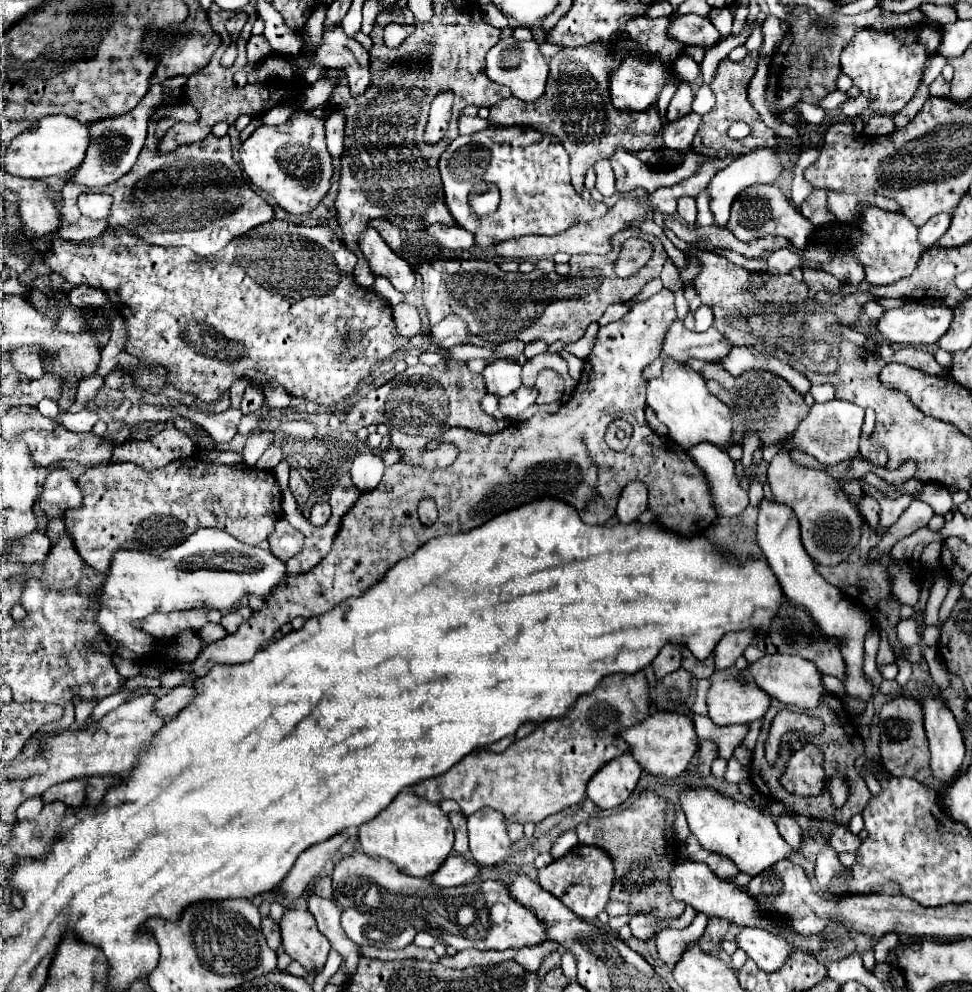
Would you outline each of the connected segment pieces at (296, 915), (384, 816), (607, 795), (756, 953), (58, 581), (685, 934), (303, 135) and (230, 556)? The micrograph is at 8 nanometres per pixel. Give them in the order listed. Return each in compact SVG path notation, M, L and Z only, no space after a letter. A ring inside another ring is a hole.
M285 910L279 926L285 952L311 976L319 974L325 966L331 946L319 932L313 914L309 910Z
M401 792L373 820L359 826L359 842L371 858L393 862L399 872L415 878L429 878L443 866L453 850L453 828L447 814L433 802L427 802L411 792Z
M623 754L607 762L587 784L587 796L599 808L615 808L623 804L635 790L641 766L631 754Z
M741 928L737 934L737 944L765 972L783 968L783 962L787 962L789 956L797 950L783 936L771 934L763 928Z
M65 532L43 562L43 576L41 576L43 588L55 592L73 588L79 582L81 568L83 568L83 560L75 552L75 546L69 534Z
M699 912L695 916L695 920L683 928L683 930L663 930L657 934L655 944L657 944L657 952L659 952L659 960L667 966L675 966L679 962L679 958L683 956L683 952L687 950L689 944L695 944L707 926L707 914Z
M297 112L283 126L259 126L239 146L243 170L249 180L269 192L277 206L289 214L309 214L327 196L333 178L333 158L325 144L325 120Z
M199 528L183 544L165 550L159 556L117 550L111 562L111 574L103 586L103 600L99 612L103 614L103 610L111 610L111 616L109 612L105 612L105 616L97 618L97 624L121 646L127 646L139 658L145 658L155 652L155 645L159 640L133 628L133 620L141 620L153 612L193 608L213 608L229 612L237 608L241 598L249 594L267 600L267 596L285 576L285 564L275 558L271 550L243 544L235 536L219 528Z

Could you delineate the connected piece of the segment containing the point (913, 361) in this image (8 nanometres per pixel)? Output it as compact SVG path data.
M901 348L897 350L893 356L891 356L891 362L901 362L901 364L907 364L909 368L915 368L915 370L921 370L925 374L931 374L931 376L939 376L943 372L943 366L937 364L935 356L925 352L925 350L915 350L915 348Z

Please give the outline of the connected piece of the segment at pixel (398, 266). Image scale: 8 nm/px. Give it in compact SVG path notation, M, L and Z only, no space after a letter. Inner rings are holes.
M367 228L361 234L359 244L361 244L361 250L363 250L365 258L371 264L371 270L377 276L389 278L389 282L399 292L411 292L413 290L415 270L411 268L411 264L407 260L399 258L373 228Z

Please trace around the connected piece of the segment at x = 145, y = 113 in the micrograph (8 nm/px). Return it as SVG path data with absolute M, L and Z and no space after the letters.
M153 84L151 90L145 94L143 102L139 102L139 106L135 106L135 110L131 110L129 114L121 114L115 118L107 118L101 120L93 126L89 126L91 130L91 150L87 150L87 158L83 160L83 166L79 166L79 170L75 172L73 180L79 184L85 184L89 188L93 186L105 186L109 182L115 182L117 178L121 178L123 174L127 174L131 170L131 166L135 164L143 144L145 144L145 136L147 136L147 120L153 112L153 108L163 104L163 84Z

